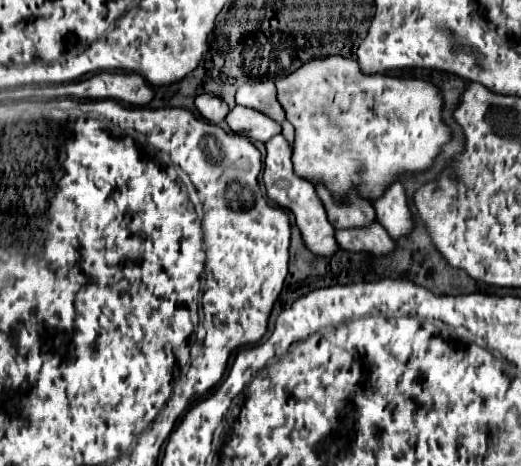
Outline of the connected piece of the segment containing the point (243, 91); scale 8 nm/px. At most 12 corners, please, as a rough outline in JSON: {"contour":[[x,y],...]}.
{"contour":[[273,81],[245,83],[235,101],[257,109],[273,121],[285,111],[275,97]]}

